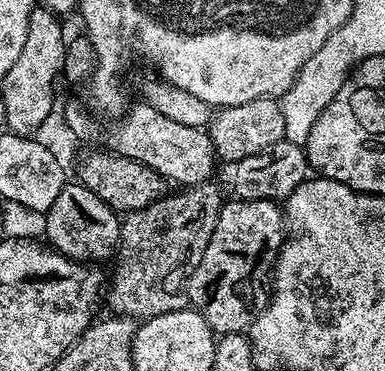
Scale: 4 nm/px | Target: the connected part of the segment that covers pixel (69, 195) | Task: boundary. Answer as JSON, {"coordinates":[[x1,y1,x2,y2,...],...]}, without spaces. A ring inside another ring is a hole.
{"coordinates":[[79,182,66,183,64,190,60,190,56,202,52,202,52,206,44,213,44,220,47,236,45,239,49,247,69,260,102,262,98,260,109,261,115,255,120,231,119,213]]}

